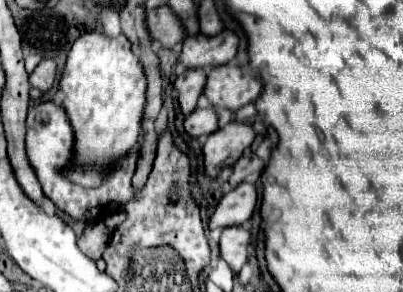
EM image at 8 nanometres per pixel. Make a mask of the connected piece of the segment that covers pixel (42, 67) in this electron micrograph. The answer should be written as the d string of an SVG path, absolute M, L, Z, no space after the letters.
M44 59L40 61L40 65L32 71L30 75L30 85L40 89L40 91L48 91L54 81L56 81L56 61L54 59Z

